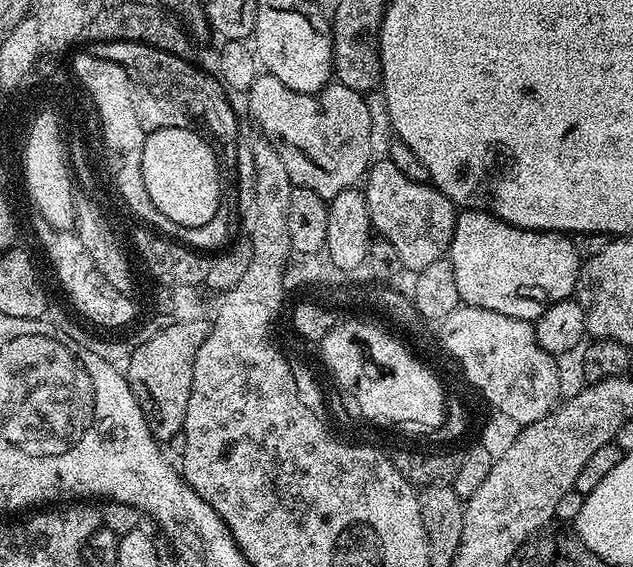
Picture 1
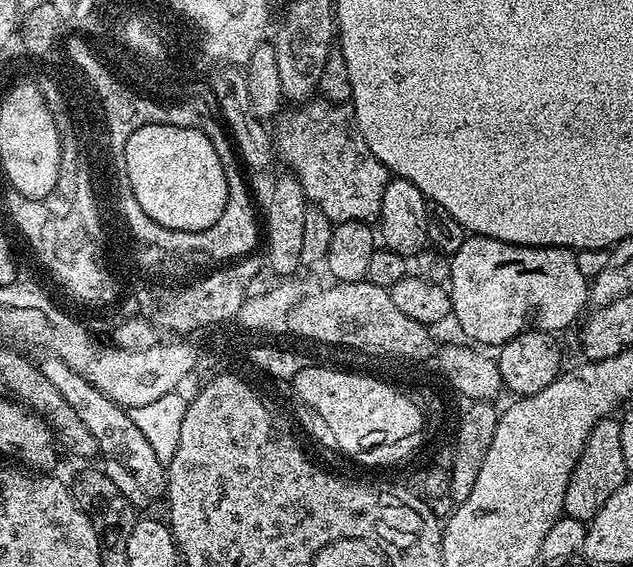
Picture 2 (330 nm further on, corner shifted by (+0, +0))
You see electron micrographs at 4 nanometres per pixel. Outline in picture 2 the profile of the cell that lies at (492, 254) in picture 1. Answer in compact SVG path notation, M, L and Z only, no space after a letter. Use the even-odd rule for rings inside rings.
M469 235L462 247L450 257L452 264L452 310L455 313L463 335L469 341L499 346L513 340L519 332L539 330L560 334L576 319L581 319L580 311L590 300L590 284L582 270L578 270L575 255L567 248L526 248L522 244L507 244L489 236Z

